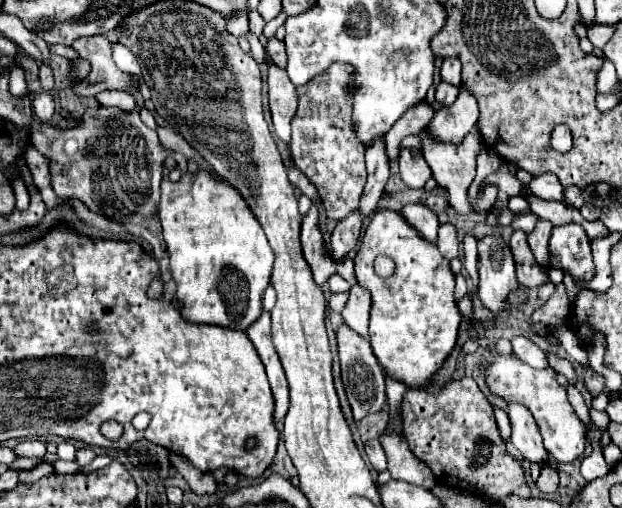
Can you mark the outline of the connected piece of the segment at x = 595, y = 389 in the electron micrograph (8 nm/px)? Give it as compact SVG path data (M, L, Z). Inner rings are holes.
M588 370L586 376L584 376L584 380L586 380L586 386L588 386L588 390L590 390L592 396L604 392L604 376L602 376L602 374Z

